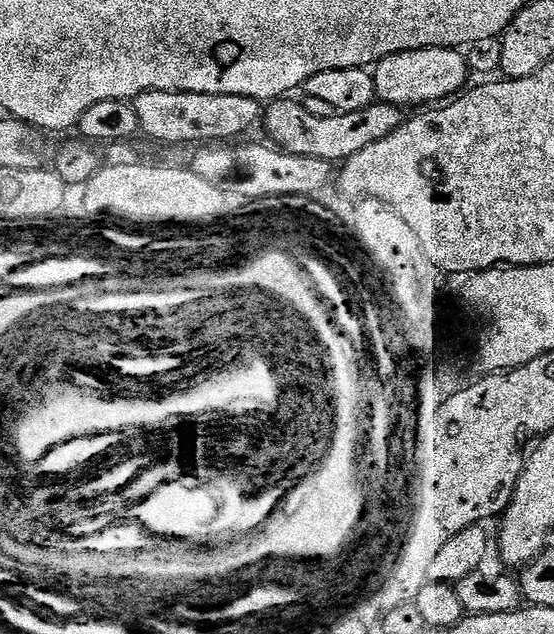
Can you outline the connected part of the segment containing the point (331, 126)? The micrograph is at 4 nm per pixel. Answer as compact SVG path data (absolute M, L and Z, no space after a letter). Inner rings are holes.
M285 96L273 101L265 109L262 126L263 129L268 129L269 136L273 138L271 141L277 147L282 148L286 154L296 154L298 157L316 157L333 164L343 164L350 156L362 152L362 148L370 148L370 144L378 144L378 140L390 136L390 132L397 130L402 121L401 111L382 101L358 112L338 112L334 116L319 118L304 107L303 101L295 102L294 99L295 97Z

